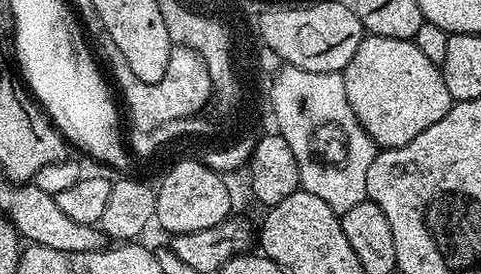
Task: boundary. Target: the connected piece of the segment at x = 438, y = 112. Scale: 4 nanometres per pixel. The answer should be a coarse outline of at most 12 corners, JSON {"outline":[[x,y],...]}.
{"outline":[[368,35],[342,72],[377,148],[404,147],[452,108],[410,39]]}

